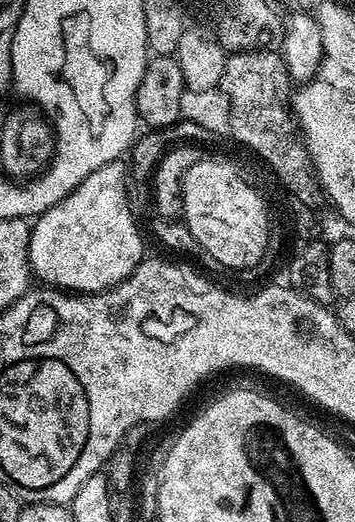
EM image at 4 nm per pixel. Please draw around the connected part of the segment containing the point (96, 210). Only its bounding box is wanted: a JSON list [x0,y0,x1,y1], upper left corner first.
[30,160,145,294]

